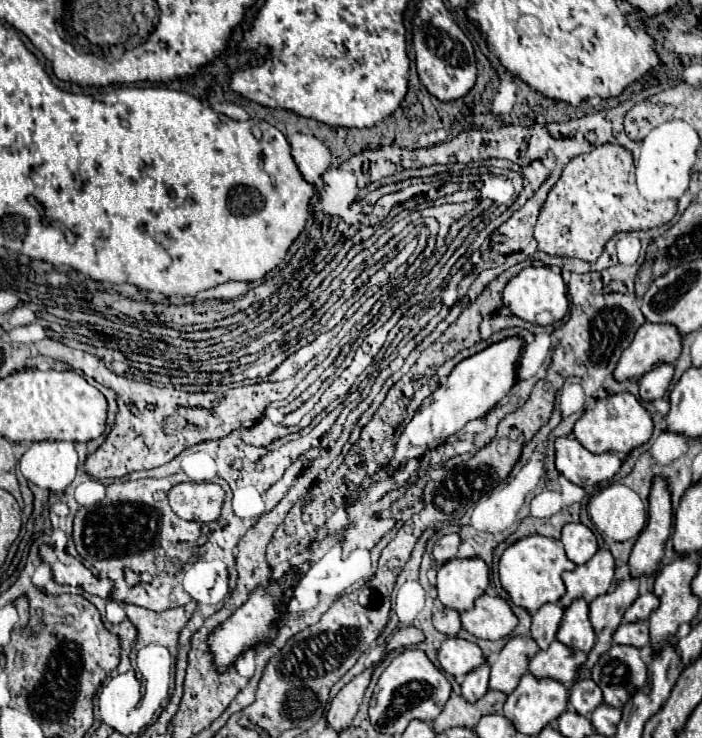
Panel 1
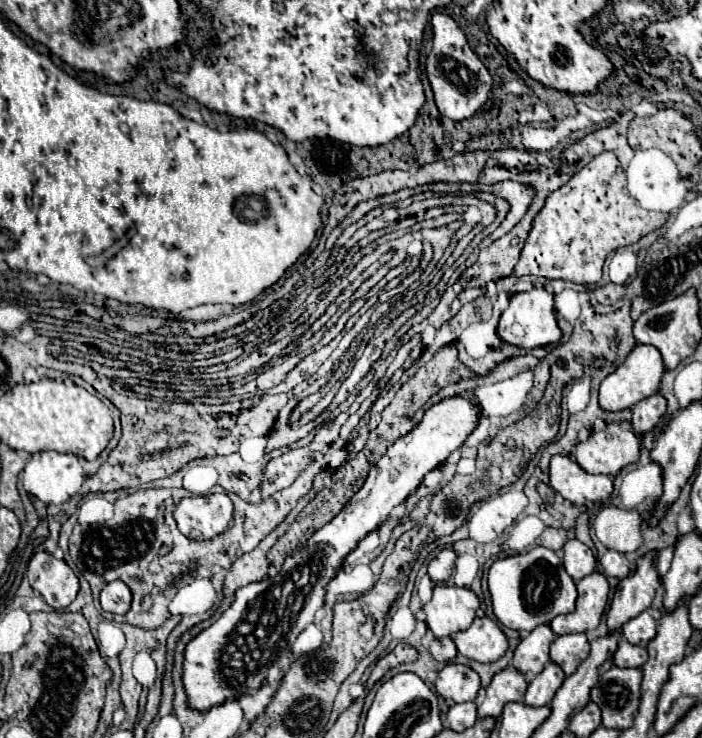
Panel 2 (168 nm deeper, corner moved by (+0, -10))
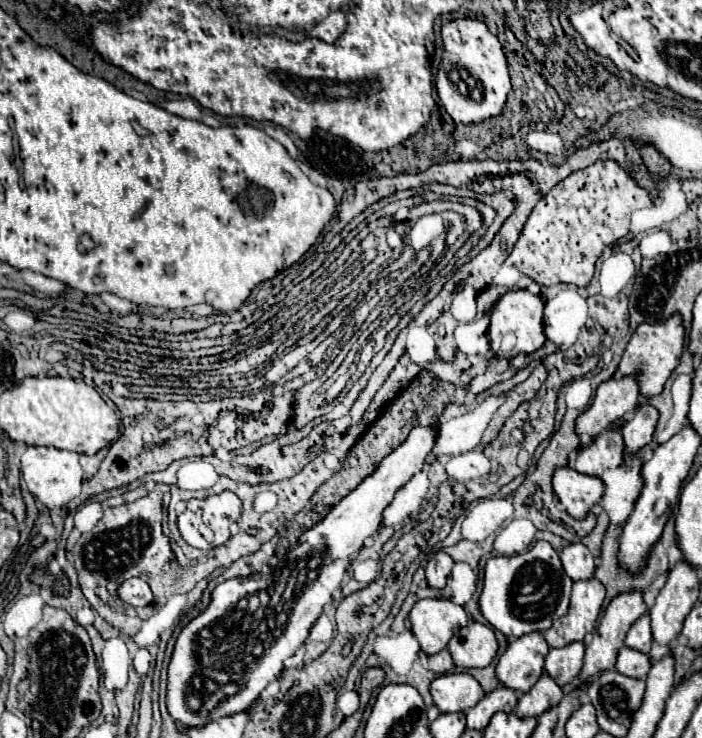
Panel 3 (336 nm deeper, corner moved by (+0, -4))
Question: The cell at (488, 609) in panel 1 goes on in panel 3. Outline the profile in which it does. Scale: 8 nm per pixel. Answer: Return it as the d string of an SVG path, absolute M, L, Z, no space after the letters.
M469 623L459 633L455 633L449 641L449 651L457 667L487 667L499 649L495 639L495 631L483 623Z

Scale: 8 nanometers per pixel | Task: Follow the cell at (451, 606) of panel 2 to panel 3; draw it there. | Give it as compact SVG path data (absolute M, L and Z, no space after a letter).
M421 599L409 613L411 631L427 655L439 653L449 639L469 623L469 613L453 599Z

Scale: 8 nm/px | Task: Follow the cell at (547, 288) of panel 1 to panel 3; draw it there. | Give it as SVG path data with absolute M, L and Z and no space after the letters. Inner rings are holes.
M527 289L521 291L507 291L505 295L499 297L495 311L491 313L491 321L489 321L489 337L491 337L491 349L497 357L513 357L517 353L533 353L537 349L541 349L547 343L545 331L543 331L543 299L541 295L533 295ZM511 335L515 337L515 345L509 349L503 345L505 337Z

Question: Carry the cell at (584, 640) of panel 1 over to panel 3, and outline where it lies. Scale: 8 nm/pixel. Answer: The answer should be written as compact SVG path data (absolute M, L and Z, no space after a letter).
M583 641L567 643L561 649L553 647L545 657L545 671L555 679L559 687L565 687L581 673L583 655L585 655Z

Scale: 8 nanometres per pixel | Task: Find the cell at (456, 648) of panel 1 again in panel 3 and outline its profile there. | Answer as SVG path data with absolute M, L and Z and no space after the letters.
M455 671L435 677L431 683L431 695L441 713L459 713L471 709L483 697L483 689L467 671Z

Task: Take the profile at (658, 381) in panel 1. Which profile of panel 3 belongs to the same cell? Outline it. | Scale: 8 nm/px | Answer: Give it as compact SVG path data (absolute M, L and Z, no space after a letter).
M639 405L635 409L633 419L629 419L623 427L621 427L621 435L625 439L625 451L635 453L641 447L645 447L655 431L655 425L659 421L659 411L653 405Z

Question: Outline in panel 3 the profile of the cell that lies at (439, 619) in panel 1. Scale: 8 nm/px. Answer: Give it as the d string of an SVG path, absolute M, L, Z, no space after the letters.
M443 649L443 651L435 653L435 655L431 655L429 661L427 661L427 667L429 667L431 671L435 671L437 675L443 675L443 673L451 671L455 665L453 665L453 657L451 657L449 649Z

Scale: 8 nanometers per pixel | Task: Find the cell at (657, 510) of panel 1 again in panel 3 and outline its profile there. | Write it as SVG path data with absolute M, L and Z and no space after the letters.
M627 591L627 593L619 593L611 603L609 607L605 609L601 621L599 621L599 627L593 631L593 641L587 645L585 649L585 665L581 669L581 683L589 683L595 675L599 675L603 669L613 669L615 667L615 657L617 657L617 651L623 647L623 639L629 631L629 627L647 611L647 605L645 605L645 599L643 599L643 593L641 591Z

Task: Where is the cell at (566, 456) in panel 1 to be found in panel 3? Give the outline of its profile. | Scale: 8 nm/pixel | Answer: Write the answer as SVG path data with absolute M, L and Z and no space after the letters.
M557 467L553 473L553 491L573 517L585 517L601 499L605 485L599 477L583 475L571 467Z

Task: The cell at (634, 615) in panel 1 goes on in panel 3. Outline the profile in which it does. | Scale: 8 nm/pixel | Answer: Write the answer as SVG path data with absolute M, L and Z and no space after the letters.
M643 615L639 617L631 629L627 631L625 637L625 645L631 649L637 649L641 653L649 653L651 645L653 645L653 633L651 633L651 617Z

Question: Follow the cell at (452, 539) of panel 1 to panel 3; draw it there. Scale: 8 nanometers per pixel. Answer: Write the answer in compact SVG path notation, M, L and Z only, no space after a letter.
M437 551L425 565L425 573L427 573L427 581L429 581L429 587L435 587L435 589L443 589L445 587L445 581L447 581L447 575L451 573L451 567L453 567L453 559L445 553L445 551Z

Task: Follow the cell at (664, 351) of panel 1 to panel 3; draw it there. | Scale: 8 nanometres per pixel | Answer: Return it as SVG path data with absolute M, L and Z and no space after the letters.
M639 373L633 375L613 375L603 381L597 391L591 407L579 415L577 433L589 433L595 439L603 429L609 427L615 419L623 417L627 411L633 411L639 405Z

